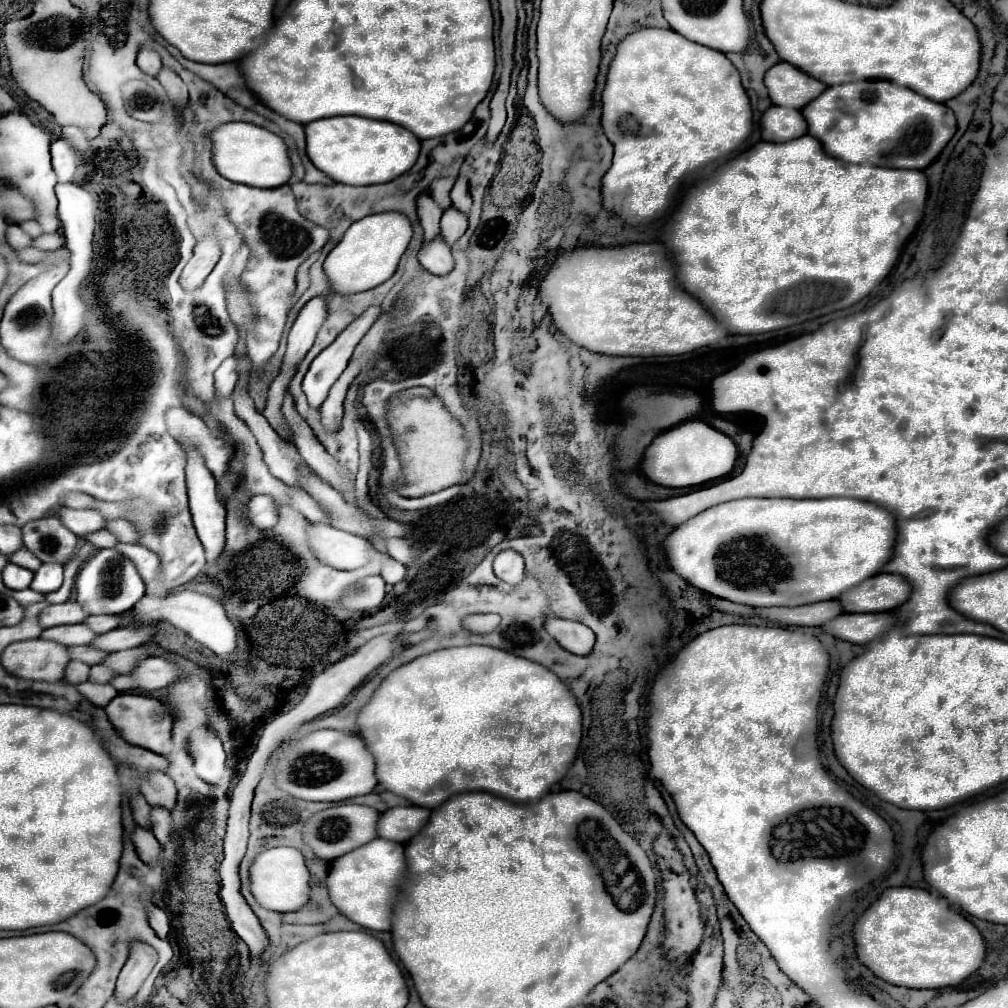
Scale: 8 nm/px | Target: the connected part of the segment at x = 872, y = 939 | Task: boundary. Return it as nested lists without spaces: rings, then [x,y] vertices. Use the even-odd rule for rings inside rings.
[[[887,888],[855,924],[859,960],[881,980],[907,988],[959,986],[985,960],[985,938],[973,922],[955,912],[947,898],[925,888]]]

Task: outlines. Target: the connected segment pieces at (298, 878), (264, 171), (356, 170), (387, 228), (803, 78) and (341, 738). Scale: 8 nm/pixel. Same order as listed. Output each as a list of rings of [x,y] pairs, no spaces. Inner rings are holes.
[[[271,848],[261,852],[255,858],[249,874],[251,874],[251,892],[257,898],[257,902],[267,910],[277,910],[285,914],[295,912],[309,902],[311,874],[303,854],[297,848]]]
[[[231,122],[211,132],[211,140],[213,140],[213,164],[217,172],[223,178],[229,178],[231,182],[243,182],[247,186],[259,188],[277,188],[287,184],[293,174],[283,138],[269,132],[267,128],[253,126],[247,122]]]
[[[333,116],[305,124],[307,156],[311,162],[337,182],[351,186],[383,184],[399,178],[419,158],[421,142],[413,132],[393,122],[361,116]]]
[[[379,212],[353,222],[343,240],[329,252],[323,270],[337,294],[351,294],[371,290],[389,280],[413,238],[411,220],[401,212]]]
[[[779,62],[767,70],[765,86],[773,104],[799,110],[805,108],[819,94],[823,94],[823,90],[827,88],[827,84],[823,84],[821,80],[787,62]]]
[[[317,730],[285,746],[275,762],[275,776],[277,786],[287,794],[315,802],[341,802],[371,794],[377,788],[375,756],[369,752],[365,740],[359,734],[339,730]]]

